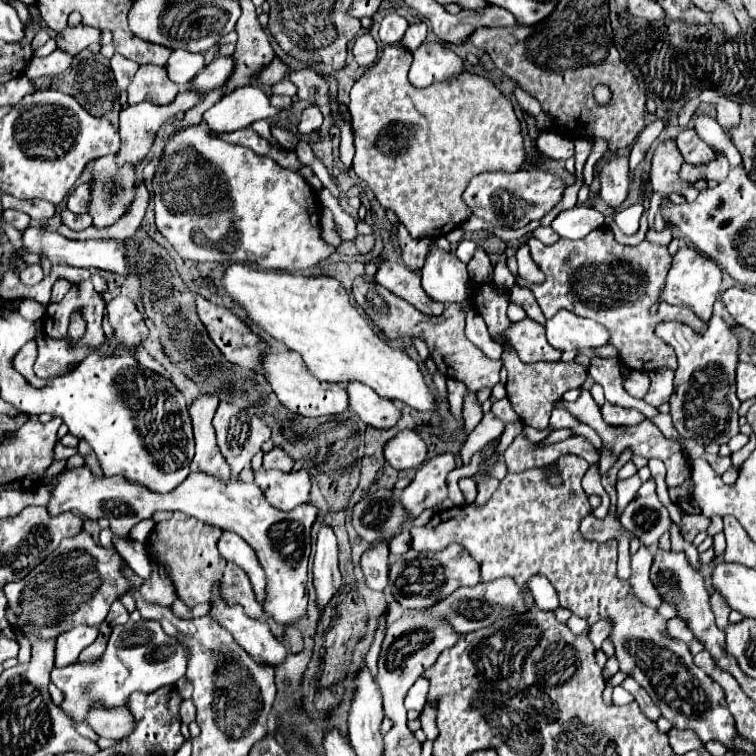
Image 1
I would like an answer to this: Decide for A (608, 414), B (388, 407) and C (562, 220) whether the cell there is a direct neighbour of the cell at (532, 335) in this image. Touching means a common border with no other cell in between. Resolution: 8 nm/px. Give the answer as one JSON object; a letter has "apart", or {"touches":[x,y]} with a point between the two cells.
{"A":"apart","B":"apart","C":"apart"}

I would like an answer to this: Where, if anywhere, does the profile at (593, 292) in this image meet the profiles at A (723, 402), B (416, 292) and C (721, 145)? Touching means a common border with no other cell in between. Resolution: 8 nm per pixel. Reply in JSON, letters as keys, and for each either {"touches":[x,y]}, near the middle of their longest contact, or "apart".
{"A":{"touches":[673,345]},"B":"apart","C":"apart"}

